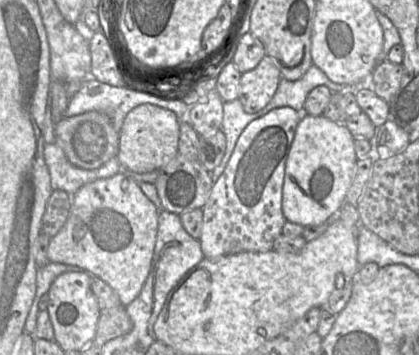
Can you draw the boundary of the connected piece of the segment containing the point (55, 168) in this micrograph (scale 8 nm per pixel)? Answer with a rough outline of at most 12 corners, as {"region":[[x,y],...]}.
{"region":[[50,90],[44,159],[51,187],[74,195],[82,186],[122,171],[116,157],[85,170],[55,143]]}

